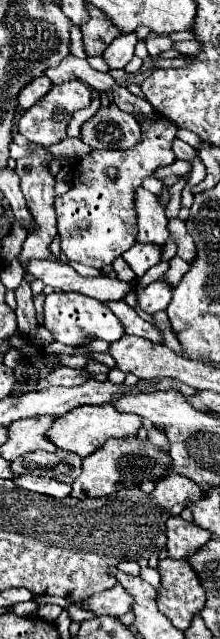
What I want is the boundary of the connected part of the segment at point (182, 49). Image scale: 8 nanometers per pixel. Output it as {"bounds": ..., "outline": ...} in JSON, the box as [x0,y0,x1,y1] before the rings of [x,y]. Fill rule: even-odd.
{"bounds":[173,41,201,55],"outline":[[[179,41],[179,43],[173,45],[173,49],[179,51],[181,55],[195,55],[199,51],[199,47],[201,45],[197,41]]]}

